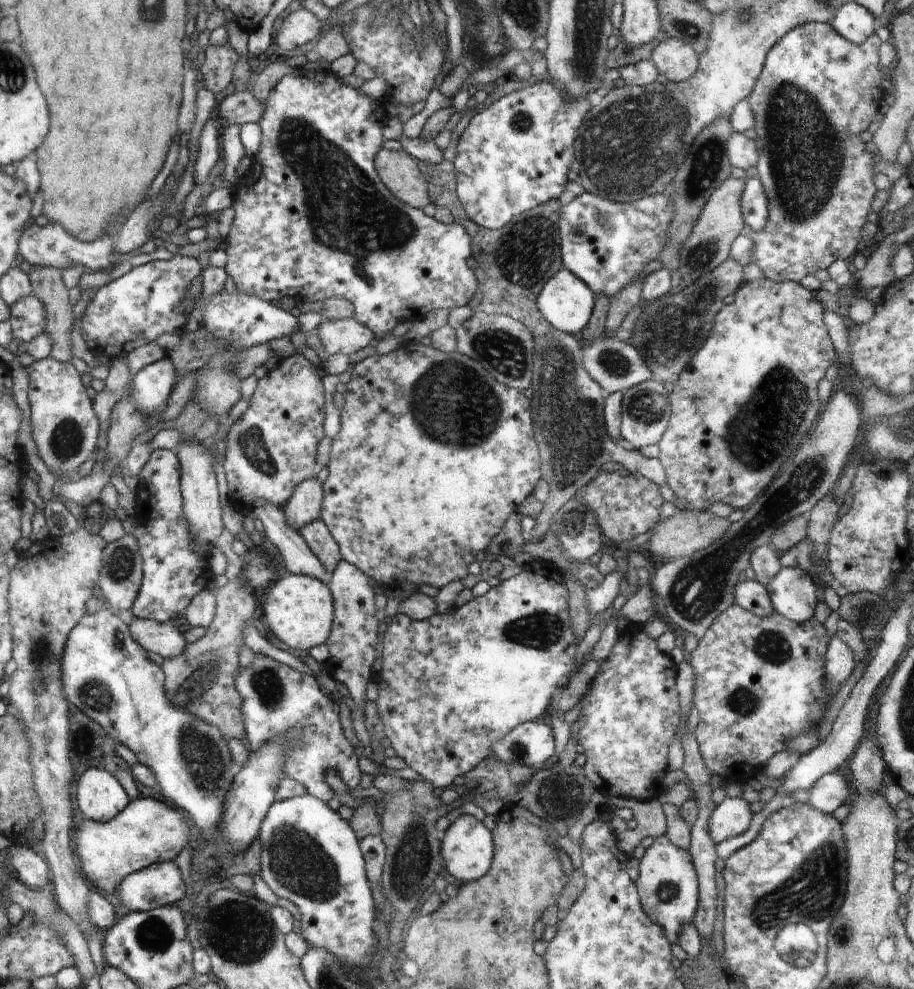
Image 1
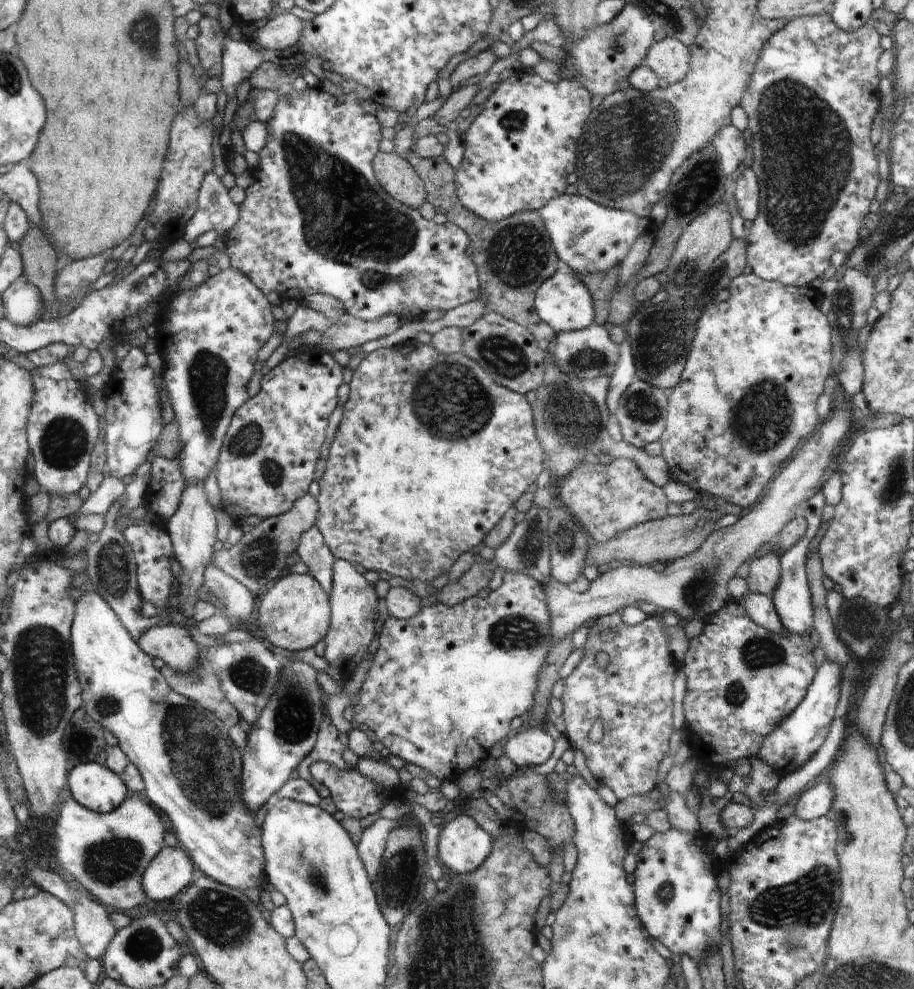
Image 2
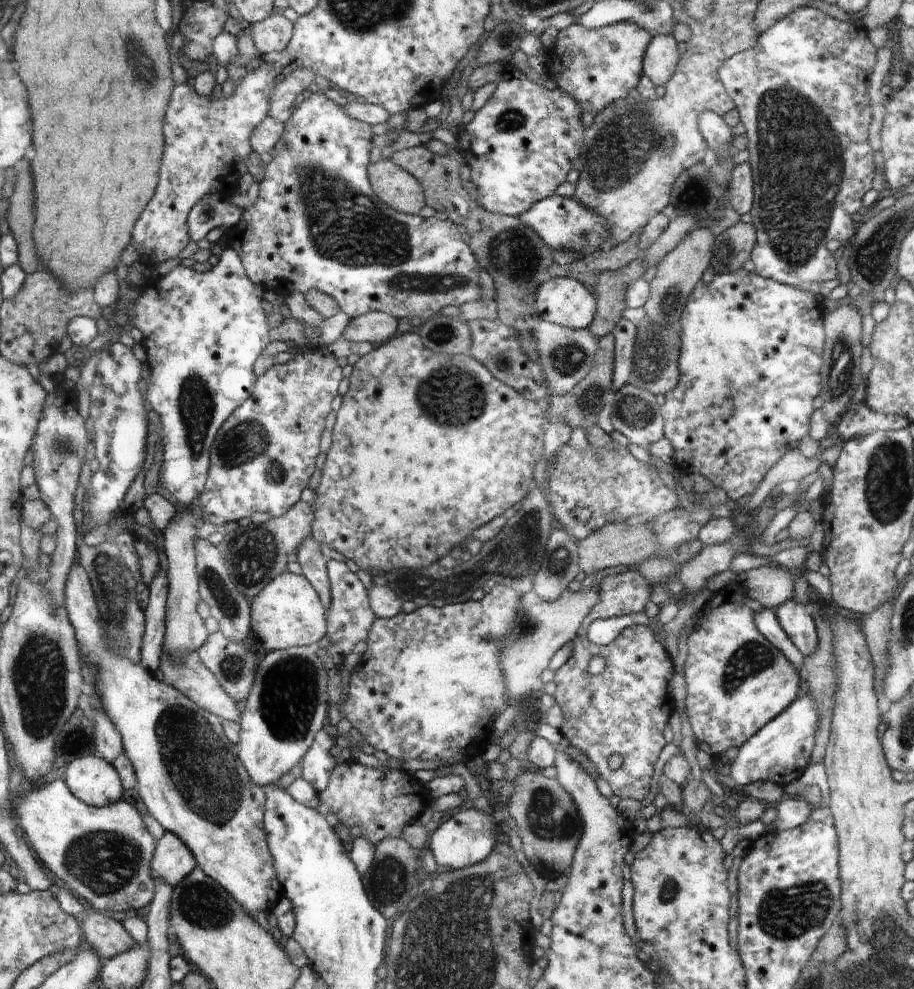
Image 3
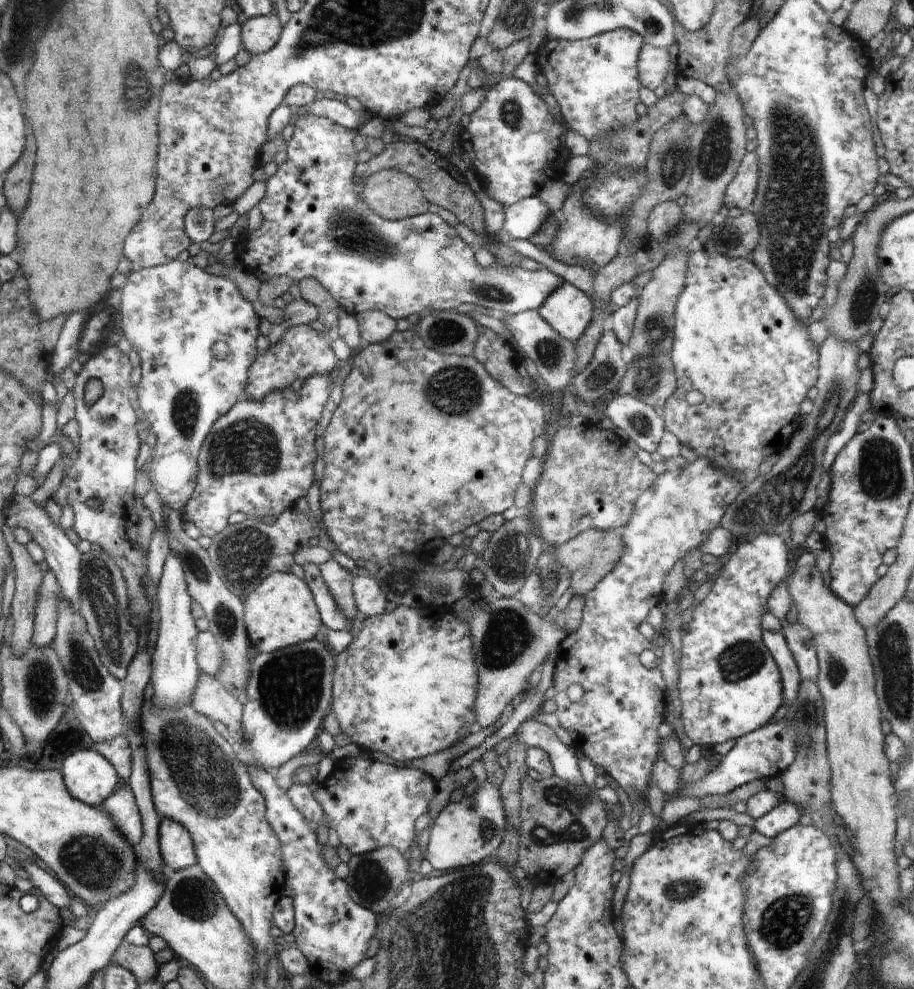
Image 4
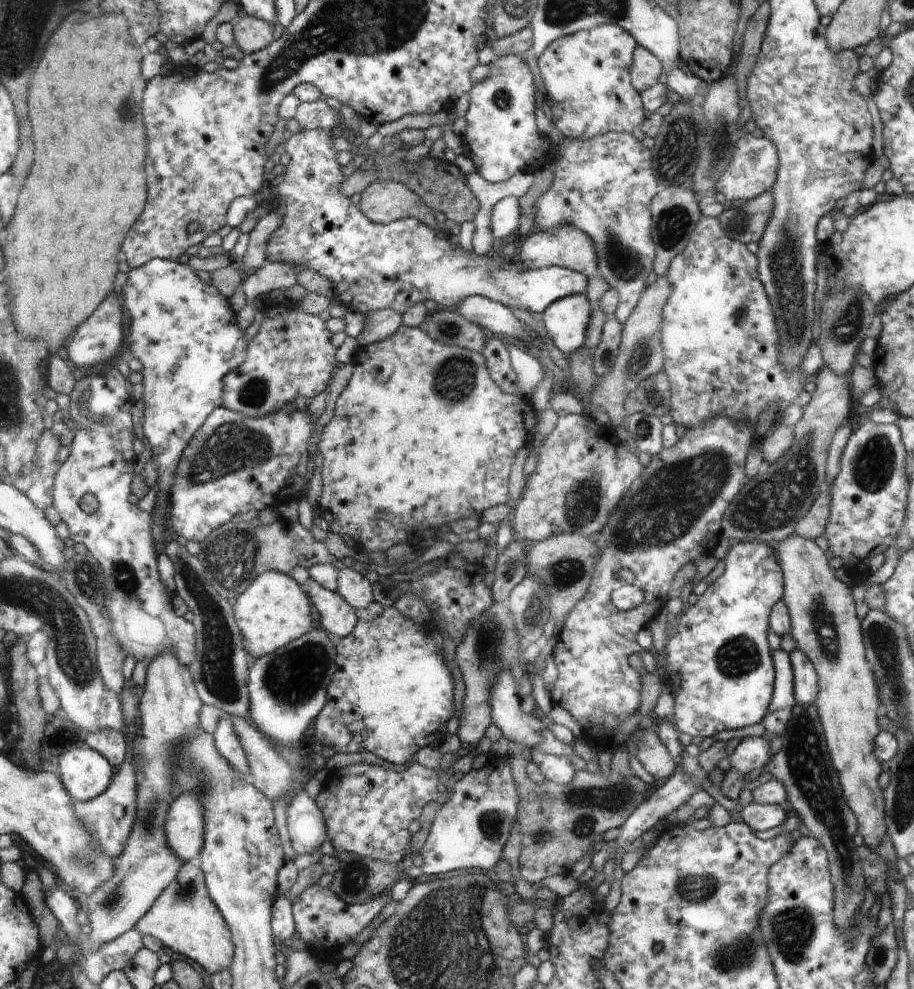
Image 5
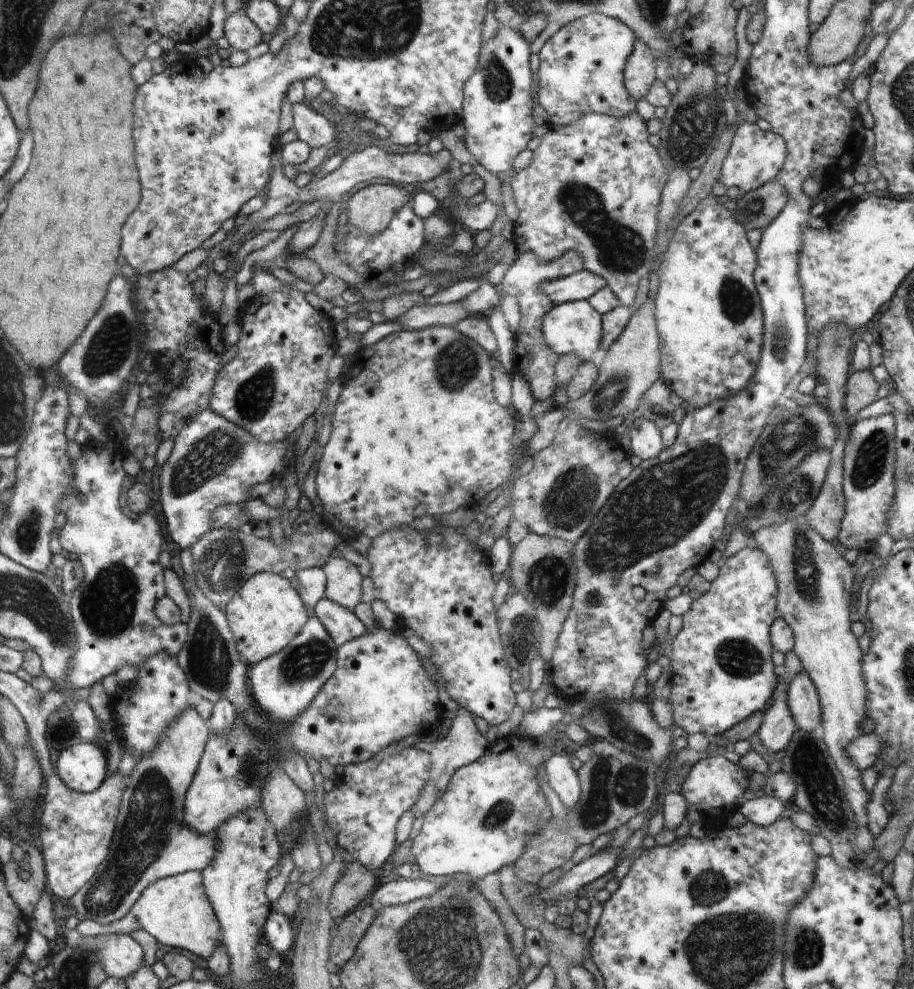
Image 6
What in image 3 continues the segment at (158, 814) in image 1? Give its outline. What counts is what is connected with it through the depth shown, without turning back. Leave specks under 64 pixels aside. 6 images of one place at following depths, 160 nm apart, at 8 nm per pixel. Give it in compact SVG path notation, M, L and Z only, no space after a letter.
M64 778L44 786L34 788L25 796L24 804L20 806L20 822L27 837L33 843L38 856L53 875L62 878L66 884L86 898L96 910L112 910L112 912L126 912L126 910L140 910L146 906L154 894L153 874L150 874L148 862L152 862L152 854L158 842L150 834L136 805L126 801L115 802L105 807L88 806L73 792Z

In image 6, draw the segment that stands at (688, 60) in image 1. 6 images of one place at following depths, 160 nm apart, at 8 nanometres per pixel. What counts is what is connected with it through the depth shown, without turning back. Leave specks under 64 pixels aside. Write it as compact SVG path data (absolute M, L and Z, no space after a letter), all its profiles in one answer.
M635 41L635 52L627 61L625 82L632 98L644 99L650 87L656 82L654 76L654 56L650 52L647 43Z

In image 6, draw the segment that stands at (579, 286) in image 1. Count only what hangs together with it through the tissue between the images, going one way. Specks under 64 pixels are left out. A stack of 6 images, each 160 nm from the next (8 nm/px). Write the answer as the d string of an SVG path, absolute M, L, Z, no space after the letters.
M572 301L554 305L543 318L545 342L557 355L577 354L581 362L591 361L603 336L603 317L588 301Z

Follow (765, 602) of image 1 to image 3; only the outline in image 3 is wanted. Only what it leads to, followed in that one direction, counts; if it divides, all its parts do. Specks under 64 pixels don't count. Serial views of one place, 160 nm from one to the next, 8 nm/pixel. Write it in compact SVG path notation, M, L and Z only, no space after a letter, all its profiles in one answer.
M765 608L758 611L755 616L755 625L764 635L764 638L778 647L797 670L803 667L806 656L804 656L799 647L792 642L792 638L788 636L787 631L781 626L778 615L774 610Z

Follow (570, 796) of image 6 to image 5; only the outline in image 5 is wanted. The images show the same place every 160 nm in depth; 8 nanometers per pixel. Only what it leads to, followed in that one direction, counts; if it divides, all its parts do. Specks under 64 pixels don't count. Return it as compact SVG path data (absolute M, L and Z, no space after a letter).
M534 749L531 751L531 760L538 766L540 772L544 774L545 780L555 782L560 786L568 786L575 770L571 761L560 755L552 755Z

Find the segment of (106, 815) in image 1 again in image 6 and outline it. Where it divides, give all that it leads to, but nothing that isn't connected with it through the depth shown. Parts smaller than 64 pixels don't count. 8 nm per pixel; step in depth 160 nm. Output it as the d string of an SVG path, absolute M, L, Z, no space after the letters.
M86 742L66 749L55 770L70 788L83 793L100 789L108 772L104 752L98 745Z

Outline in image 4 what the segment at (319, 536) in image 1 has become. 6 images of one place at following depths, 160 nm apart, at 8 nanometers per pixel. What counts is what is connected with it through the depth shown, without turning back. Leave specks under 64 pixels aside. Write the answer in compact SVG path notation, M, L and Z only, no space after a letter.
M304 563L303 569L305 572L304 580L316 599L324 624L332 630L347 630L347 619L336 604L319 566L315 563Z

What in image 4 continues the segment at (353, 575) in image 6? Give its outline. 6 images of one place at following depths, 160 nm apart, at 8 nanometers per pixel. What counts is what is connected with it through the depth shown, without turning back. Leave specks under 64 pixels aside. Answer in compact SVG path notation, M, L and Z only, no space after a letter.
M355 575L352 577L352 590L357 609L365 616L378 616L384 613L386 597L380 585L369 576Z

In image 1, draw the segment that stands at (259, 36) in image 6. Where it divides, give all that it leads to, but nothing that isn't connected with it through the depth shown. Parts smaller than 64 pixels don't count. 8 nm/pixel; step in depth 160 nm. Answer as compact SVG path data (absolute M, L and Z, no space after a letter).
M301 8L288 14L277 26L278 32L274 42L286 52L291 52L317 41L324 22L308 9Z

